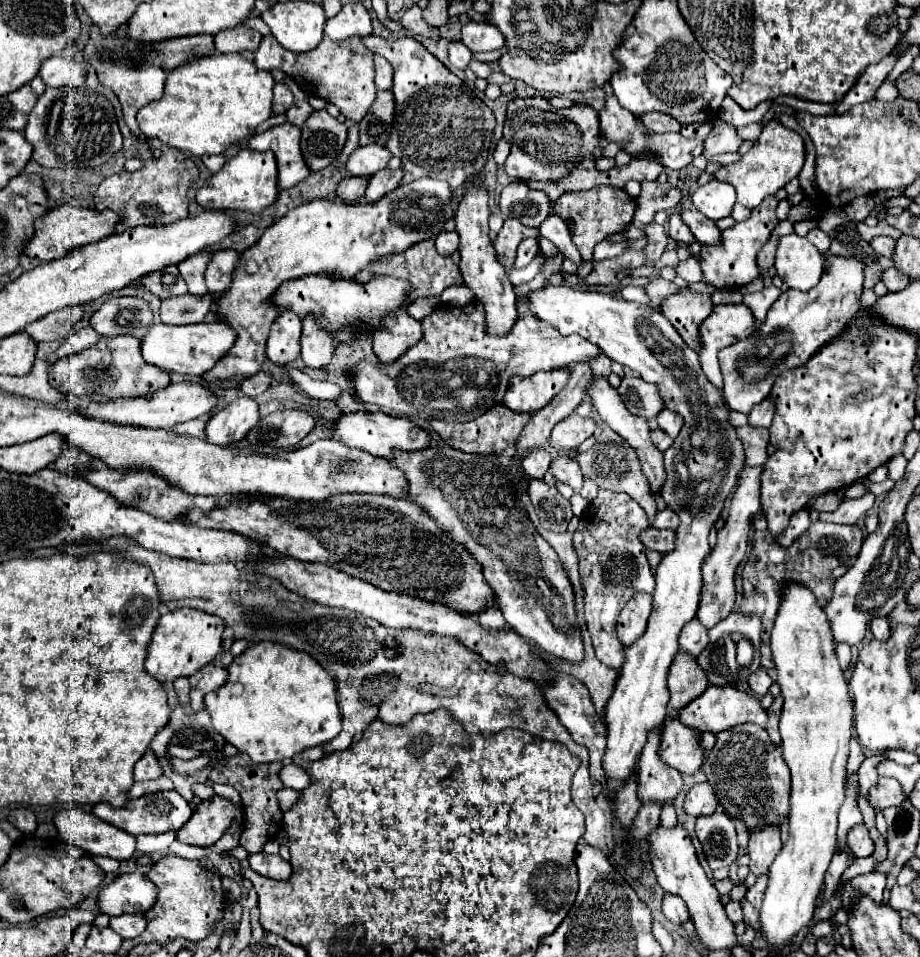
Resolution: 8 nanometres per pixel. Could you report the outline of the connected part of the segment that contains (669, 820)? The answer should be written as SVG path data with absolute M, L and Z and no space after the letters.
M669 801L663 805L663 811L661 811L661 827L675 827L675 825L677 825L675 801Z

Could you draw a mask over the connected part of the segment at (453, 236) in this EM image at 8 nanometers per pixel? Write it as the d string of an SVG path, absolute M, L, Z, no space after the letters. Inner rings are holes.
M445 231L445 233L441 233L441 235L435 239L435 245L437 245L439 255L449 257L449 255L455 253L457 247L459 247L459 235L457 235L457 233L449 233L449 231Z

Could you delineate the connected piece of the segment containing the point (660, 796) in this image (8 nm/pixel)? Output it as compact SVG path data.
M653 729L637 763L639 765L637 787L639 797L643 801L655 799L665 803L669 799L675 799L683 785L681 773L661 761L659 747L661 747L661 729Z

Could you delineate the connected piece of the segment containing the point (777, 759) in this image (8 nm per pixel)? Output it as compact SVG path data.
M747 723L731 727L731 731L721 731L701 771L713 785L723 813L733 821L741 819L747 825L747 831L755 831L757 827L767 825L779 827L783 821L787 821L791 775L781 757L781 747L771 743L765 729Z

